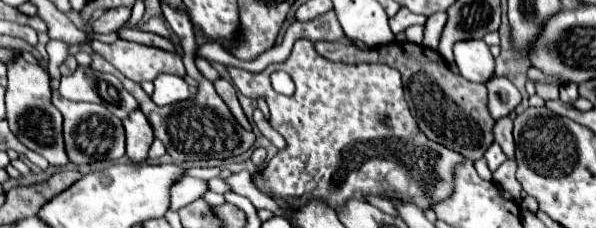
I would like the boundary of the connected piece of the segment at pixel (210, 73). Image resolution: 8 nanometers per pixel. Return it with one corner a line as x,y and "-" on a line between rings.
198,57
198,59
196,59
196,67
198,67
200,73
202,73
208,81
212,81
212,83
220,77
220,73
218,73
218,71
216,71
216,69
206,61
206,59
200,59
200,57

